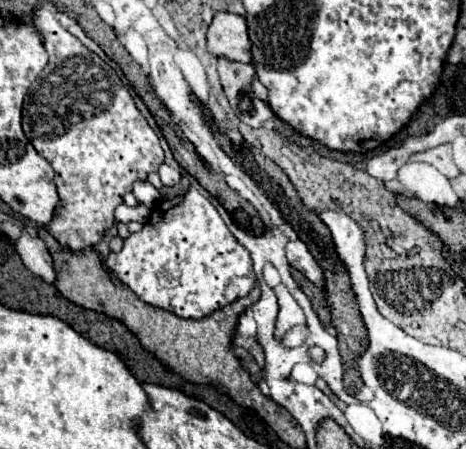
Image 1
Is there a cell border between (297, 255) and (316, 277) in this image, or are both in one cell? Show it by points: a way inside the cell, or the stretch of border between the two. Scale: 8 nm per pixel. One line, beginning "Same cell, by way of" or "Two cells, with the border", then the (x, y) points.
Same cell, by way of (306, 256)

